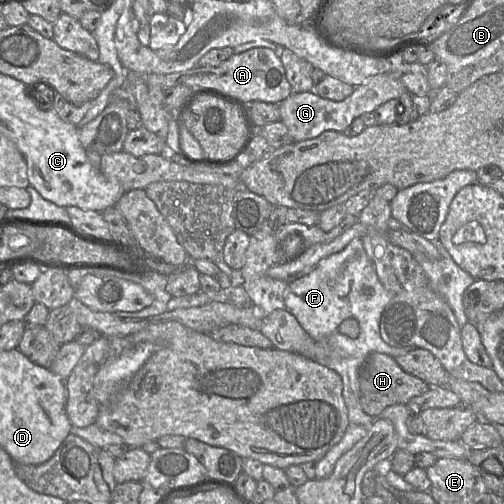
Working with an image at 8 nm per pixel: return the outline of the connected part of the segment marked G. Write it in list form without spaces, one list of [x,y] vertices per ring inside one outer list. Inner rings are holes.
[[[384,72],[366,79],[355,87],[346,99],[336,102],[317,95],[314,90],[292,93],[280,102],[280,120],[287,126],[291,142],[300,142],[318,137],[324,131],[344,132],[345,129],[364,113],[374,112],[379,106],[392,99],[400,98],[407,90],[391,72]]]

